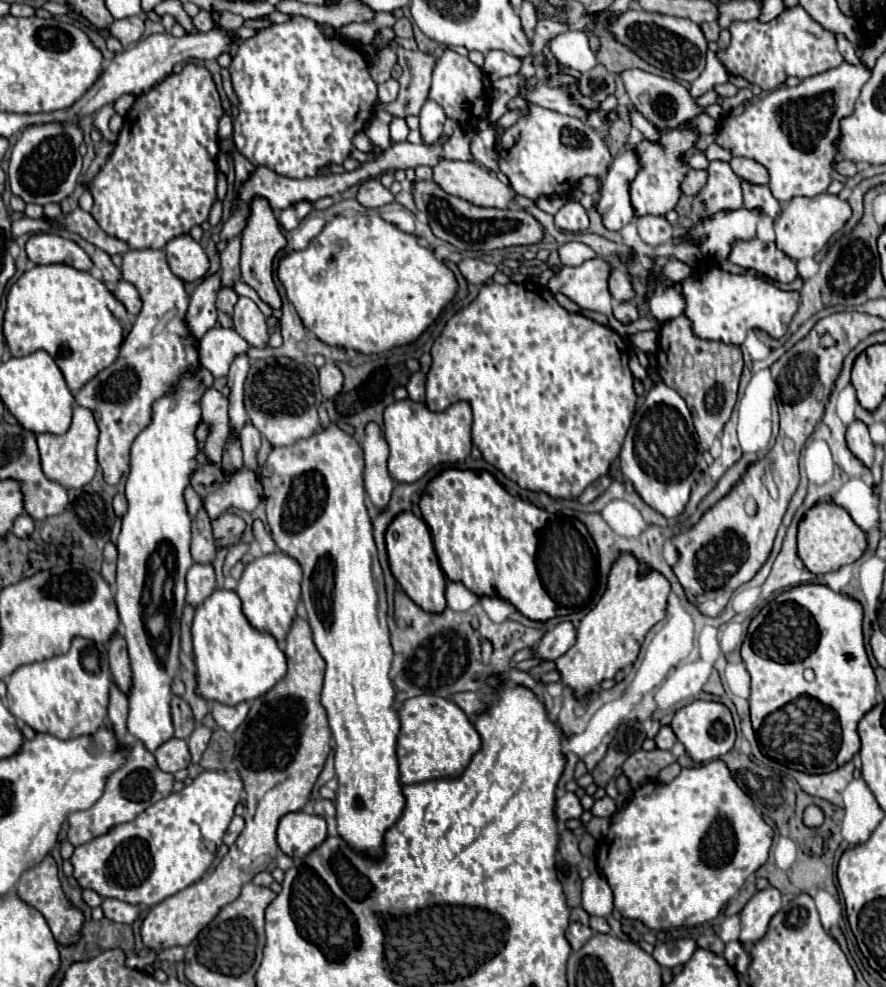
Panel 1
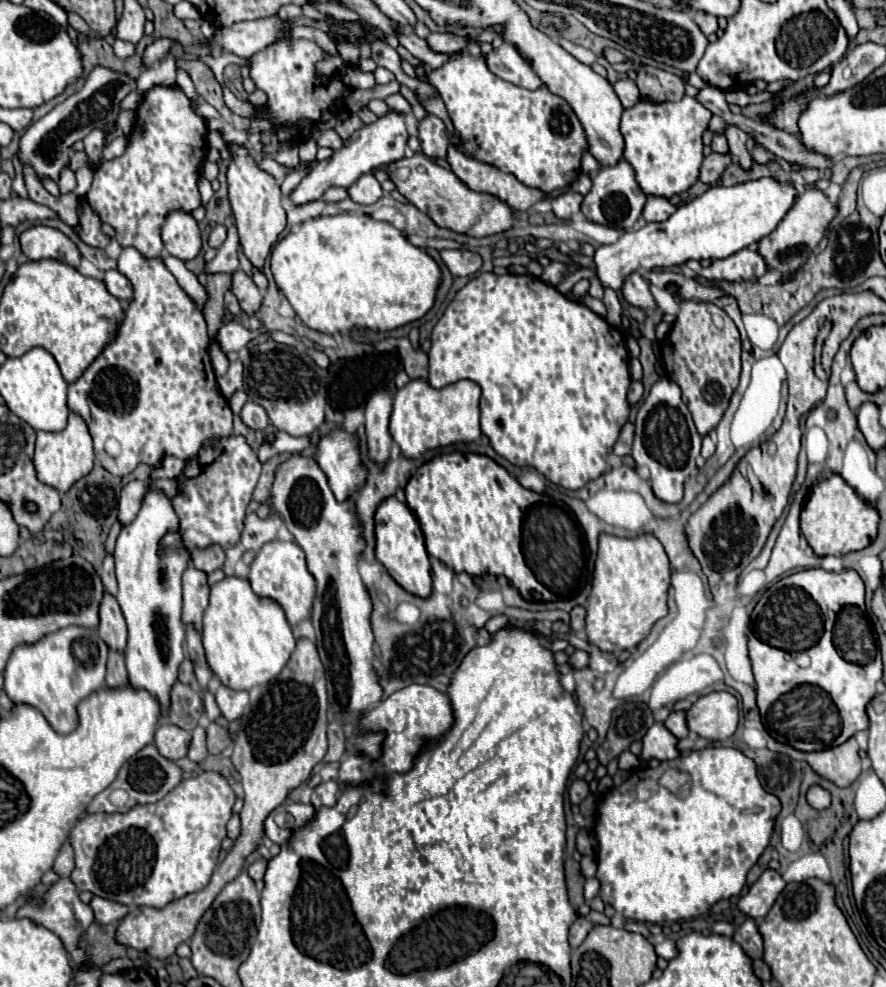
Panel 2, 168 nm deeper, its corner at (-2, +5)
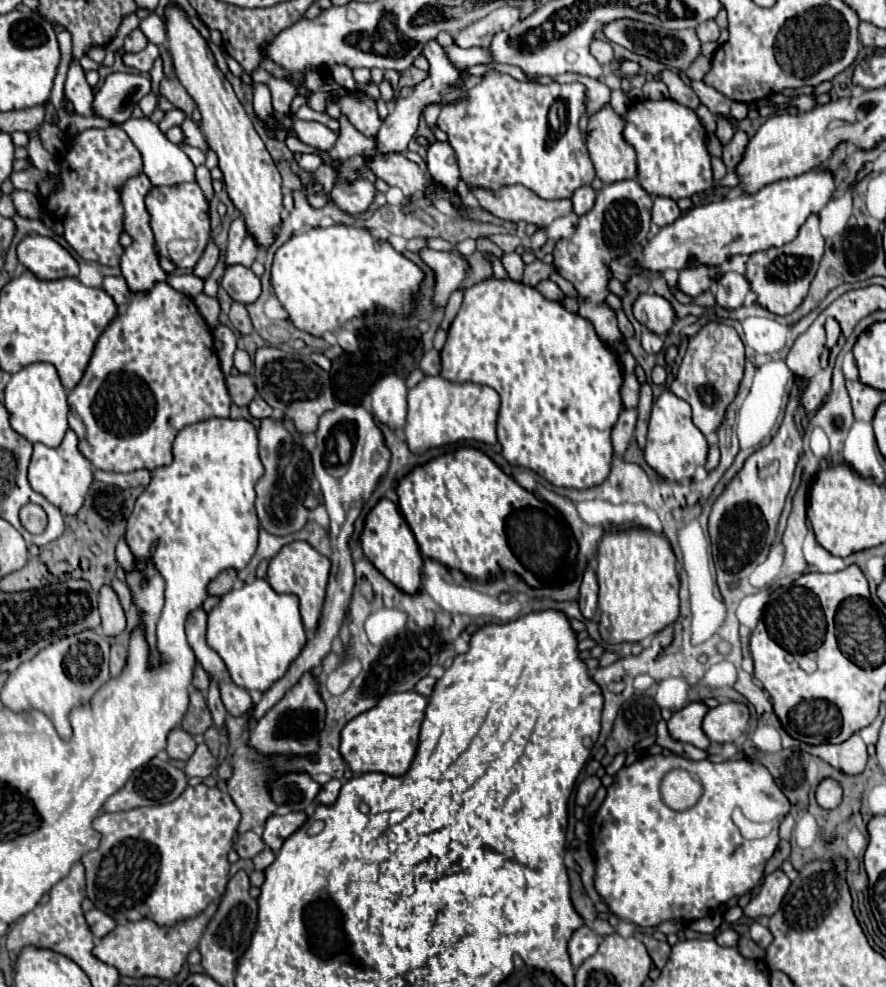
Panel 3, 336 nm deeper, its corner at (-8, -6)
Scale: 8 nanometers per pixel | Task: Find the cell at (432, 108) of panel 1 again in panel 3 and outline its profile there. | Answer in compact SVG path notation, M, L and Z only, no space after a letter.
M435 141L429 145L427 171L435 183L443 185L447 191L455 191L459 181L459 167L457 155L449 141Z

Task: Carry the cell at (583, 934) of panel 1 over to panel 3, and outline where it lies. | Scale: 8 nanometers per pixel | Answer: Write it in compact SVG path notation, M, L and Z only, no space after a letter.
M589 927L577 929L569 941L569 955L573 967L579 967L587 957L591 957L597 951L597 945L599 945L599 935L595 931L591 931Z

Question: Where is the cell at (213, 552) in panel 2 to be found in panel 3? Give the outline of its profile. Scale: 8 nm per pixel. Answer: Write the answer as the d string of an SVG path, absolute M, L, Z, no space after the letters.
M225 569L225 571L221 571L221 573L207 585L209 595L225 595L225 593L233 587L235 579L237 579L237 571L235 571L235 569Z

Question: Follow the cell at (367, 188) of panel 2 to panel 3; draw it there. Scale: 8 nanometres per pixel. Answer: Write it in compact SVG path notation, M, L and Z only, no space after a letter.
M361 179L361 183L353 183L353 187L333 187L331 197L335 205L339 205L343 211L357 215L365 213L377 195L377 189L371 181Z

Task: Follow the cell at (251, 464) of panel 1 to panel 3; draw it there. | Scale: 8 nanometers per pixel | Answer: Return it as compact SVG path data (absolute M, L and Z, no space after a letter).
M257 397L257 399L253 399L249 403L249 413L251 413L253 419L259 419L261 421L261 419L269 419L273 415L273 409L261 397Z

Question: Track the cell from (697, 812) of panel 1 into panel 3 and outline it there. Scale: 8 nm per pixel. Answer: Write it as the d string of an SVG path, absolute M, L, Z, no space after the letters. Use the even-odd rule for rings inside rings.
M655 755L623 767L617 773L615 783L607 789L607 797L591 825L591 845L597 861L595 887L611 913L637 927L657 927L665 921L703 919L713 907L749 893L763 877L765 863L775 853L779 835L777 831L771 831L765 839L743 839L739 827L731 821L735 807L743 807L743 813L789 813L789 801L775 785L771 773L761 763L749 759L713 763L707 759L689 761L677 755ZM671 769L687 769L701 779L703 797L695 807L673 811L663 803L659 783Z

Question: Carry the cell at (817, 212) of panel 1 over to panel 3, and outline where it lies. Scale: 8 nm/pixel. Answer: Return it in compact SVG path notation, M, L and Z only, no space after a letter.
M809 215L805 225L799 229L799 235L791 243L779 249L773 247L769 251L757 251L757 255L749 255L745 277L749 279L753 291L759 295L757 303L775 315L793 313L805 299L809 285L817 273L819 261L823 257L823 245L825 239L819 233L819 215Z

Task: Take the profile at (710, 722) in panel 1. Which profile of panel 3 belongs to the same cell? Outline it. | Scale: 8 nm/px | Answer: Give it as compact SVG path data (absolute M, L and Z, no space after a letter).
M721 703L709 709L703 719L705 735L715 743L731 743L739 739L749 723L749 709L743 703Z

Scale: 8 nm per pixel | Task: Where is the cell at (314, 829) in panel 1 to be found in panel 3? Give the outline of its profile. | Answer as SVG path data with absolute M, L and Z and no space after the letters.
M287 813L287 815L271 815L265 823L265 831L263 831L263 841L273 849L273 853L277 853L283 845L283 841L287 837L291 837L299 827L303 827L303 823L307 821L305 813Z

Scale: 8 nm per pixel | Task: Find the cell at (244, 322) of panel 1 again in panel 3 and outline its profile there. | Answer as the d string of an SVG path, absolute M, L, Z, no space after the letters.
M227 267L221 285L233 301L239 301L243 305L255 303L261 295L261 283L247 267Z

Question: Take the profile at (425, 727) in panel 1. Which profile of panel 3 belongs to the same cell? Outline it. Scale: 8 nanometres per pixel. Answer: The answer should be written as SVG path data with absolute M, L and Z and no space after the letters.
M405 691L401 695L387 695L385 699L381 699L381 703L377 703L377 707L373 707L373 711L367 711L365 715L351 719L341 731L341 755L347 761L347 765L351 767L351 771L355 775L365 775L365 773L385 773L391 777L405 775L415 757L417 745L419 745L419 729L421 729L423 711L425 711L427 703L429 703L429 699L423 697L421 693Z

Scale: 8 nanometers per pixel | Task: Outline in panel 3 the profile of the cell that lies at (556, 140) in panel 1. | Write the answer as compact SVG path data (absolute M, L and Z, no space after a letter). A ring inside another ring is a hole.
M487 71L481 81L471 87L461 99L453 103L445 103L437 125L441 131L447 133L451 147L457 153L461 179L467 185L499 189L501 185L523 185L531 189L541 199L569 199L579 187L591 185L595 179L593 163L589 159L587 147L579 133L579 119L585 113L585 85L583 83L549 83L549 85L535 85L535 83L521 83L511 75L499 71ZM561 101L559 119L555 127L549 121L549 111L555 103Z

